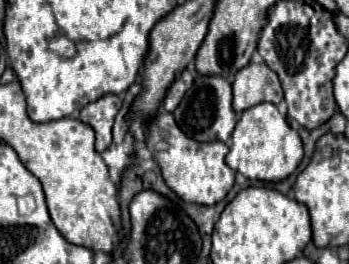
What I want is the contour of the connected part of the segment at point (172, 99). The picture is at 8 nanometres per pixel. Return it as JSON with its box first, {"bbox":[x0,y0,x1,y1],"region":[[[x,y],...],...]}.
{"bbox":[160,69,194,113],"region":[[[184,69],[184,73],[182,73],[176,81],[172,81],[172,85],[168,87],[168,91],[166,91],[160,107],[162,107],[164,111],[170,111],[170,113],[172,113],[172,111],[178,107],[178,103],[182,101],[186,89],[192,85],[192,79],[194,79],[194,75],[192,75],[188,69]]]}

